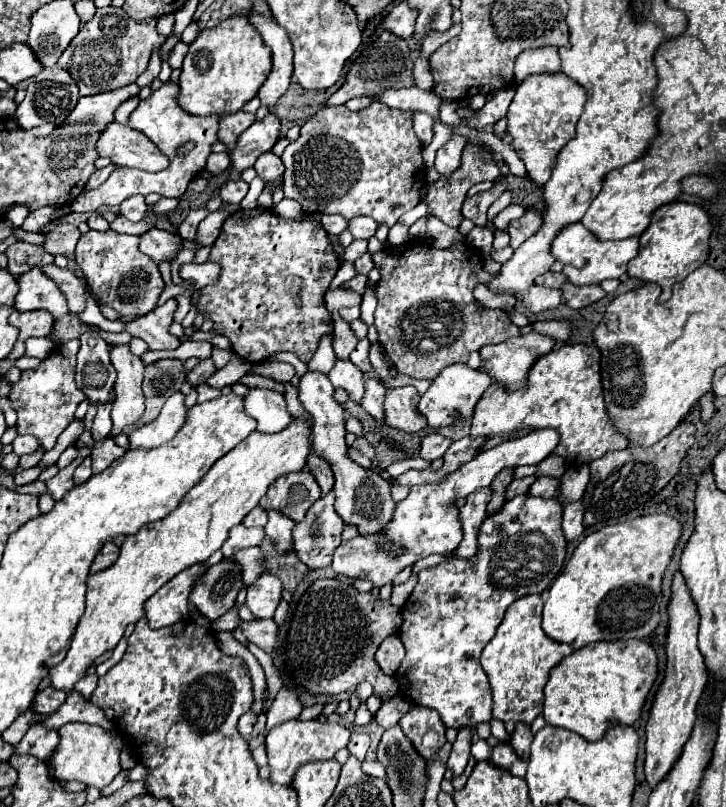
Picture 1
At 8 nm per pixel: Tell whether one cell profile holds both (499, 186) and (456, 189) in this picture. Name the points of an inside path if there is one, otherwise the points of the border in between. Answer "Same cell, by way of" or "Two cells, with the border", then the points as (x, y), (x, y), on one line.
Two cells, with the border (465, 219), (464, 215), (462, 214), (462, 206), (467, 197)

